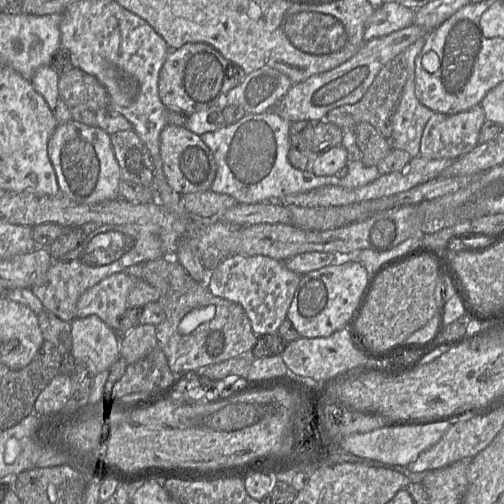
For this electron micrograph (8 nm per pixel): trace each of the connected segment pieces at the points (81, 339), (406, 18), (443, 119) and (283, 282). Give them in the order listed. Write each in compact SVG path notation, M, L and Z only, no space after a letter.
M96 315L75 317L71 322L71 336L71 354L77 362L85 363L94 375L110 370L113 363L121 357L120 336Z
M397 1L386 2L376 8L367 21L364 39L368 41L407 28L414 24L414 17L414 9L403 6Z
M481 105L457 114L434 112L426 123L420 142L420 155L428 159L457 159L479 144L479 133L486 116Z
M234 255L221 262L208 274L205 286L217 297L237 303L246 311L257 336L278 332L287 318L302 275L286 268L283 262L258 255Z

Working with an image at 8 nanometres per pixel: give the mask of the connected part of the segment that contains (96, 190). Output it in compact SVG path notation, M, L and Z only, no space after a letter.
M77 121L58 124L48 142L48 156L55 170L61 193L83 204L96 204L120 197L121 172L110 135L98 126Z

